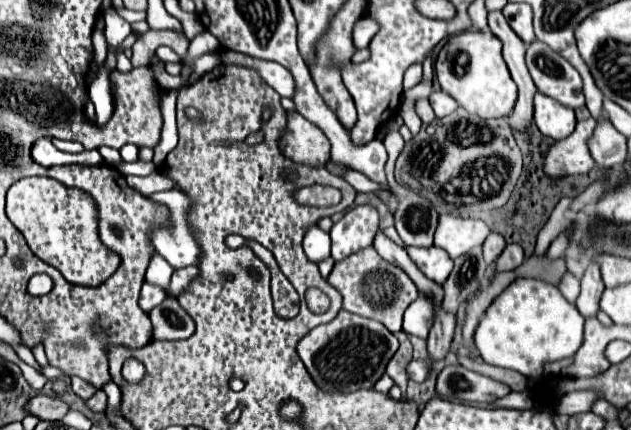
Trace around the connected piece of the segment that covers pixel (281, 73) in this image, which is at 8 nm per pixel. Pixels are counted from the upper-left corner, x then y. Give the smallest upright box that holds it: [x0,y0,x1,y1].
[221,51,297,99]

